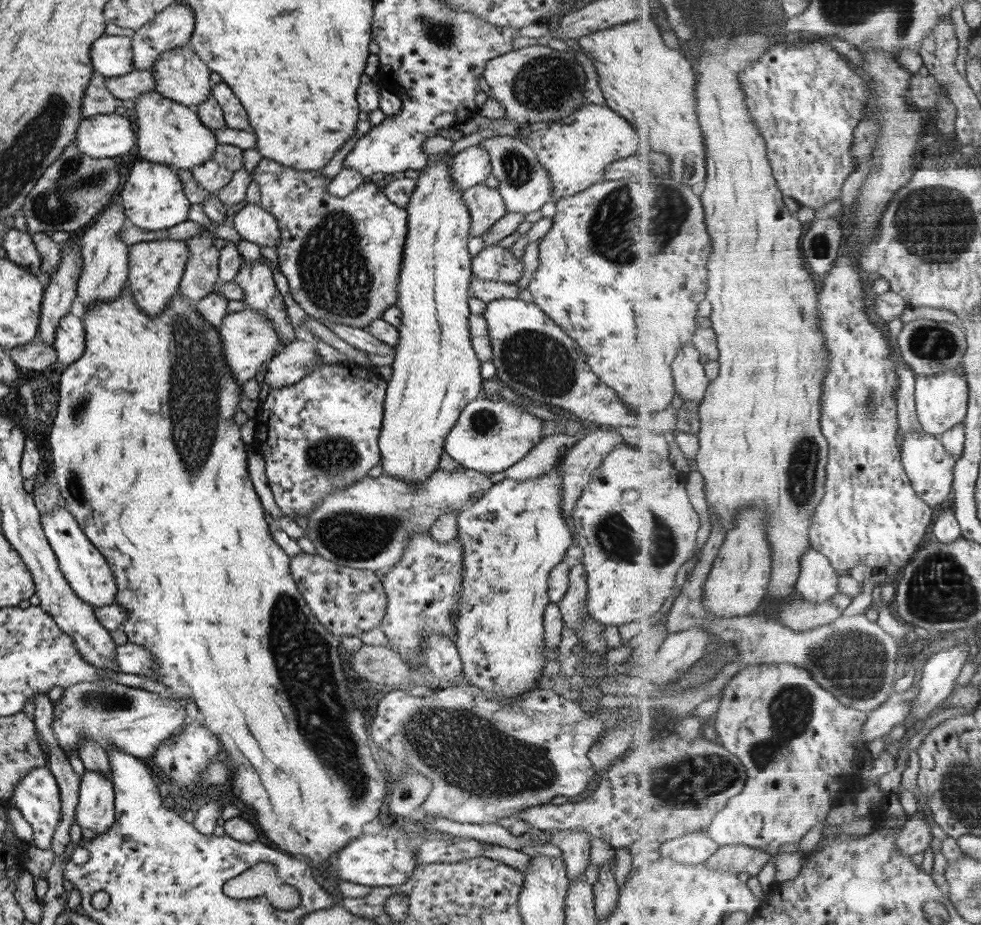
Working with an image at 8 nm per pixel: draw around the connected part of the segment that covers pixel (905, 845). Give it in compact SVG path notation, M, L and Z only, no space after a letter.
M915 812L911 819L908 819L903 829L898 834L896 846L903 856L913 856L931 849L933 832L931 824L925 814Z

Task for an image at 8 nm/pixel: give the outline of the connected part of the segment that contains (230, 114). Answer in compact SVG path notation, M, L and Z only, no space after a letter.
M223 81L211 86L210 94L212 94L212 97L217 101L222 110L225 127L252 132L245 109Z

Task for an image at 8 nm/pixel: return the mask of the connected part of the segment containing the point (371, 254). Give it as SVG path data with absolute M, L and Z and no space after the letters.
M261 158L252 170L252 182L259 188L260 207L276 220L280 232L275 246L280 272L287 280L291 298L305 314L317 320L365 329L386 308L394 306L407 232L406 212L385 196L384 188L363 179L347 196L331 196L326 193L330 178L323 177L320 169L298 171L267 158Z

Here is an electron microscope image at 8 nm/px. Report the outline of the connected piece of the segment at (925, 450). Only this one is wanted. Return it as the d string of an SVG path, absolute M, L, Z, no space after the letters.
M925 431L909 432L904 435L901 433L901 443L903 444L903 464L918 496L921 496L922 500L933 509L936 506L937 508L940 506L946 508L951 490L954 490L954 468L956 465L954 457L947 452L938 437Z

